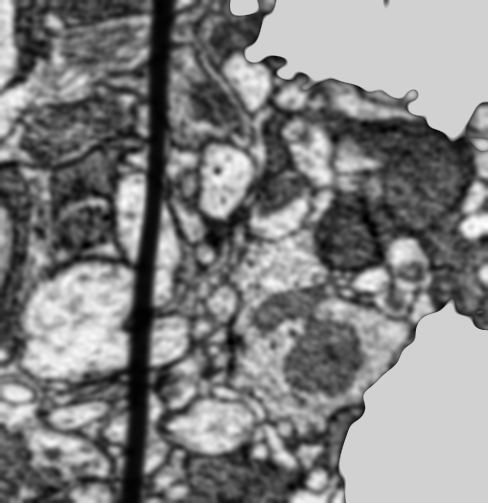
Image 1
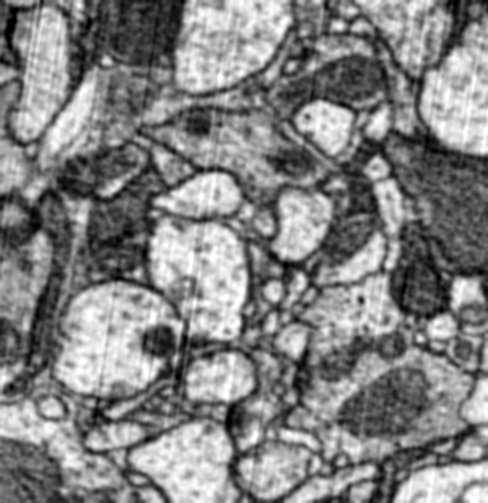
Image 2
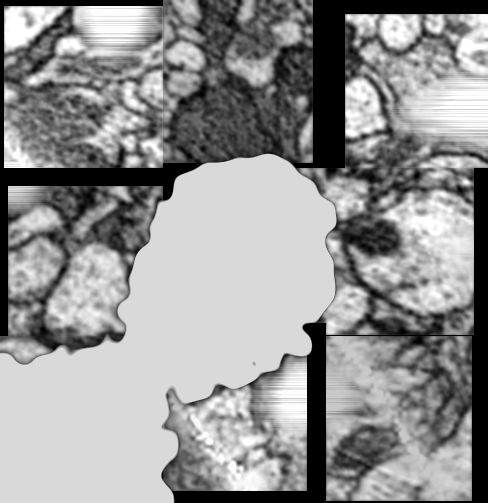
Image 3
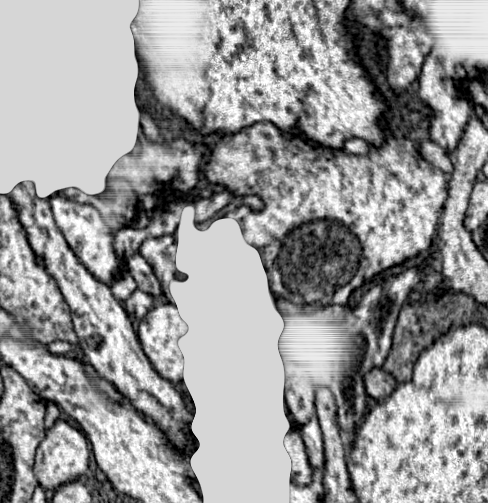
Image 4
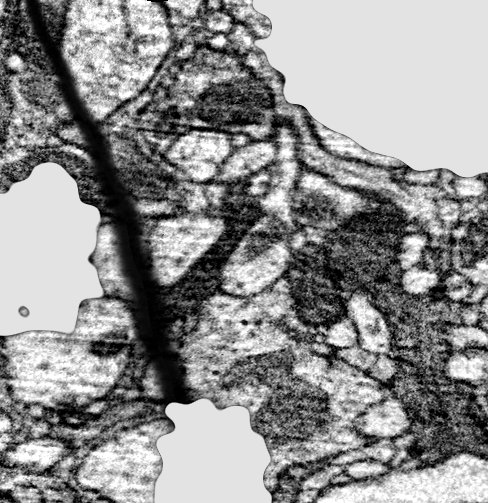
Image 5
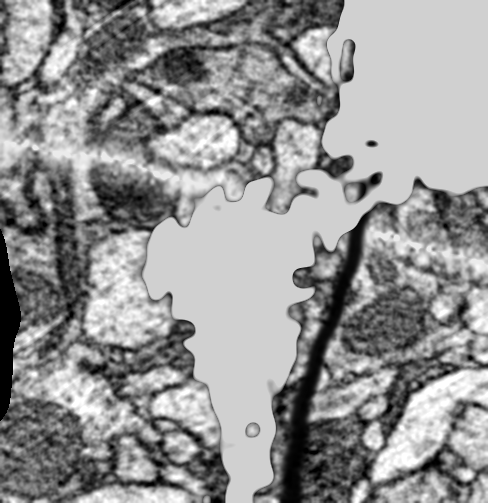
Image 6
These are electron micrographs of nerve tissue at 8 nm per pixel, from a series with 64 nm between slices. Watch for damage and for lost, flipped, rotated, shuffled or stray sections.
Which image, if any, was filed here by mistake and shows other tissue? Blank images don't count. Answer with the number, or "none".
4

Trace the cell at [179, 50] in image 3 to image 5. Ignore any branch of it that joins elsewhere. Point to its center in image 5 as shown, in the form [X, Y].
[417, 281]

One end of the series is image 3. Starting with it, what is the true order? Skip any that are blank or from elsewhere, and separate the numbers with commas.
3, 6, 2, 1, 5

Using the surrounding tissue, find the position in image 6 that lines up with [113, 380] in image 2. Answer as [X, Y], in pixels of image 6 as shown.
[137, 327]

